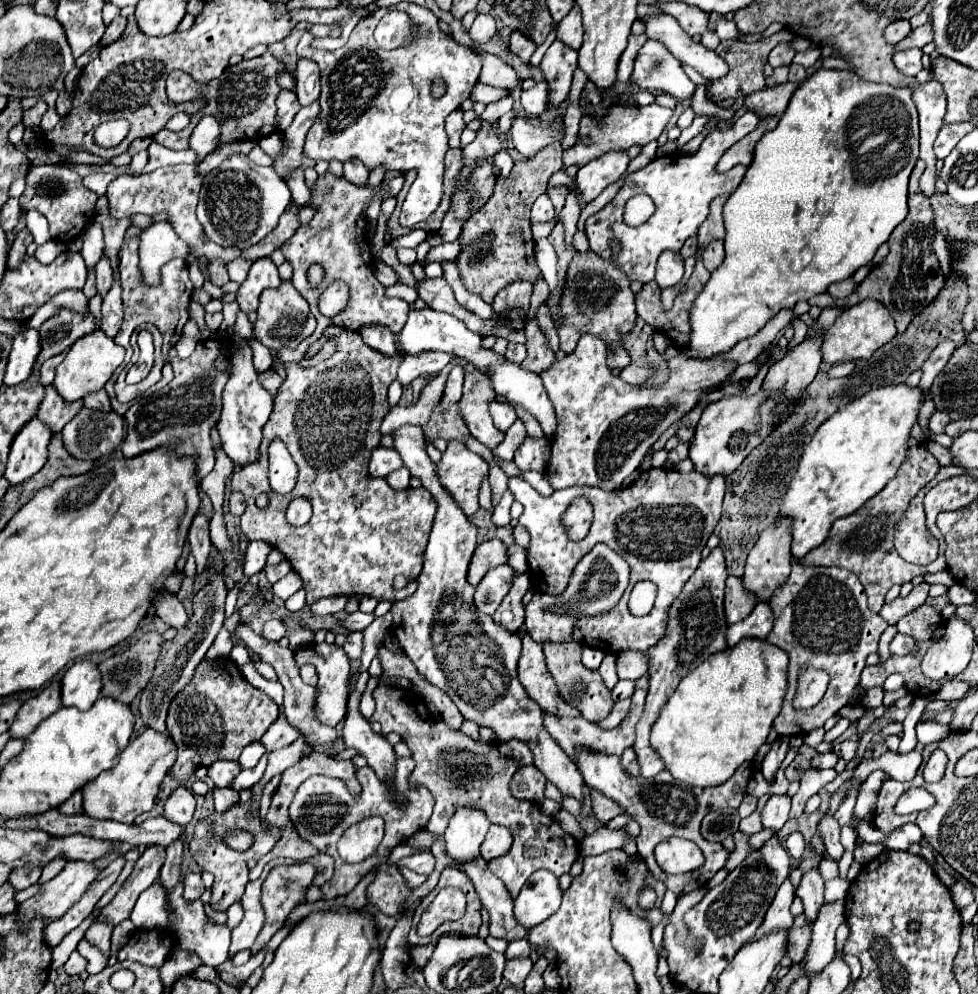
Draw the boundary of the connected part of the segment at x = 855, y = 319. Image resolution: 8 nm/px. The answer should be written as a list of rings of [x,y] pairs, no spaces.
[[[864,299],[862,303],[848,307],[836,323],[824,333],[824,345],[822,345],[822,359],[830,365],[842,363],[842,361],[858,361],[872,357],[872,353],[882,347],[888,339],[896,335],[894,319],[884,303],[878,299]]]

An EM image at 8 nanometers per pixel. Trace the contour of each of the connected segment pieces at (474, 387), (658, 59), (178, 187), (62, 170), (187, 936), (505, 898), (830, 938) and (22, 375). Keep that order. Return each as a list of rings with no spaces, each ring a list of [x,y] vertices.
[[[480,371],[466,373],[463,383],[460,411],[470,429],[470,433],[488,449],[496,449],[504,441],[504,433],[494,427],[492,417],[488,413],[486,397],[494,397],[492,387],[488,385],[488,377]]]
[[[652,39],[638,51],[630,83],[648,91],[664,91],[676,99],[692,99],[696,91],[696,83],[682,71],[680,61]]]
[[[196,163],[194,165],[172,165],[172,167],[160,167],[152,173],[144,173],[138,177],[132,177],[132,175],[116,177],[106,189],[106,195],[110,199],[112,217],[120,219],[120,217],[128,217],[134,213],[146,213],[146,215],[166,213],[168,223],[178,233],[178,237],[188,243],[192,255],[196,255],[196,257],[204,255],[208,259],[220,259],[226,264],[230,263],[241,255],[241,250],[237,247],[222,247],[212,243],[210,239],[206,239],[204,227],[196,219],[198,193],[204,183],[204,177],[196,171],[196,167],[198,167]]]
[[[46,163],[46,165],[32,167],[28,171],[26,191],[20,197],[20,209],[22,209],[22,213],[28,213],[30,209],[40,211],[50,223],[52,239],[68,243],[68,241],[80,237],[86,231],[86,227],[94,221],[96,199],[98,199],[98,195],[82,185],[82,179],[72,169],[72,165]]]
[[[180,881],[174,889],[166,891],[170,905],[172,905],[172,927],[174,927],[174,937],[178,947],[196,953],[206,965],[218,967],[224,961],[230,959],[228,955],[228,947],[230,947],[230,929],[228,927],[216,927],[216,925],[208,925],[206,923],[206,913],[204,913],[204,904],[202,900],[194,901],[194,903],[186,903],[183,898],[184,883]]]
[[[482,857],[480,861],[476,861],[476,865],[452,865],[452,867],[460,867],[460,871],[464,871],[472,879],[484,909],[490,913],[490,935],[502,937],[506,941],[528,937],[530,931],[524,925],[520,925],[514,915],[512,895],[508,893],[506,885],[494,873],[488,871],[486,861]]]
[[[838,899],[832,903],[824,903],[812,929],[812,945],[804,957],[806,961],[806,971],[814,973],[820,971],[818,965],[828,965],[836,957],[836,947],[834,947],[834,933],[840,923],[844,923],[844,909],[846,901]]]
[[[26,329],[14,337],[12,353],[8,359],[8,369],[4,385],[18,385],[32,375],[36,359],[40,355],[40,333],[38,329]]]

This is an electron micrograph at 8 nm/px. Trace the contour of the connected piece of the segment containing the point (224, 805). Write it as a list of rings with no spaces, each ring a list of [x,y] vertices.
[[[215,788],[213,791],[213,799],[215,812],[224,813],[239,802],[239,791],[230,788]]]

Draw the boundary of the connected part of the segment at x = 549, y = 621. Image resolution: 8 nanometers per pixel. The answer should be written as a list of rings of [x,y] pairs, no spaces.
[[[598,543],[590,553],[586,553],[580,563],[576,565],[568,587],[560,595],[548,595],[548,593],[536,593],[532,601],[526,605],[526,631],[528,635],[544,643],[568,643],[574,641],[574,629],[576,623],[582,617],[596,617],[600,613],[610,611],[620,597],[624,595],[630,579],[630,567],[628,563],[612,551],[608,545]]]

